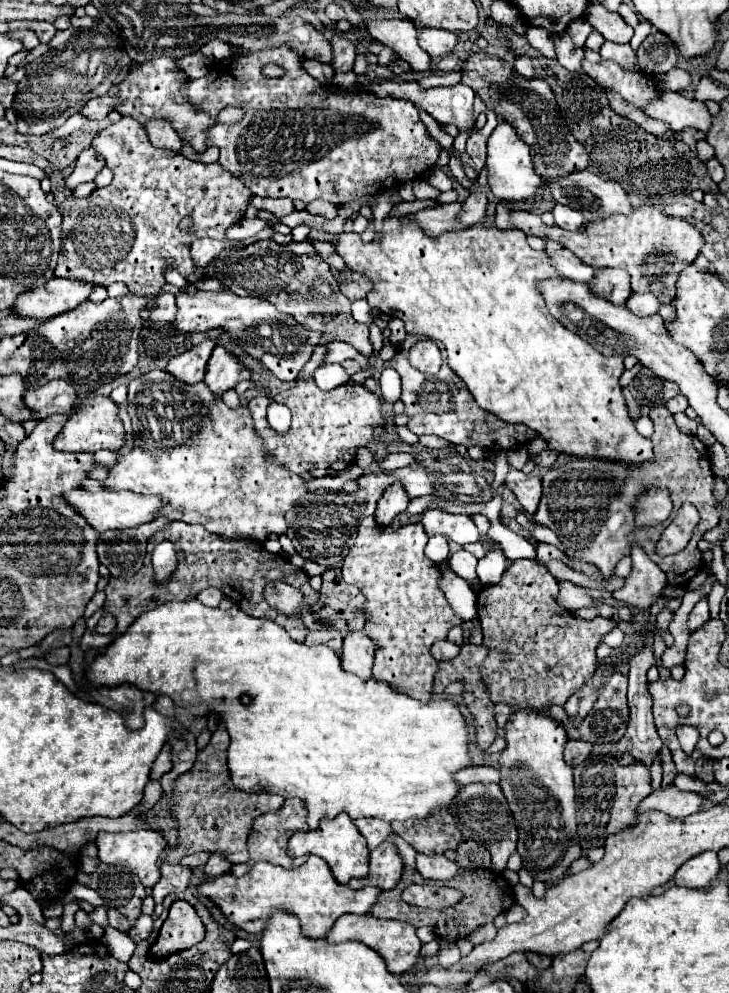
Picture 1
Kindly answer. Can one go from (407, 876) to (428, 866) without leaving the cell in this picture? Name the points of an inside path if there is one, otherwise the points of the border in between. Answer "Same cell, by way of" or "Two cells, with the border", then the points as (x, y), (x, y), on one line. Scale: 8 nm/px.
Two cells, with the border (416, 870), (422, 877), (424, 877), (424, 879), (445, 881), (457, 877), (458, 873), (461, 871), (461, 868)

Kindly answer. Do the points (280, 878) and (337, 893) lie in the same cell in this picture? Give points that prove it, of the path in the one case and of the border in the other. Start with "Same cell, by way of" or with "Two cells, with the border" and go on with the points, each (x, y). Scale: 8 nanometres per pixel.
Same cell, by way of (309, 887)

